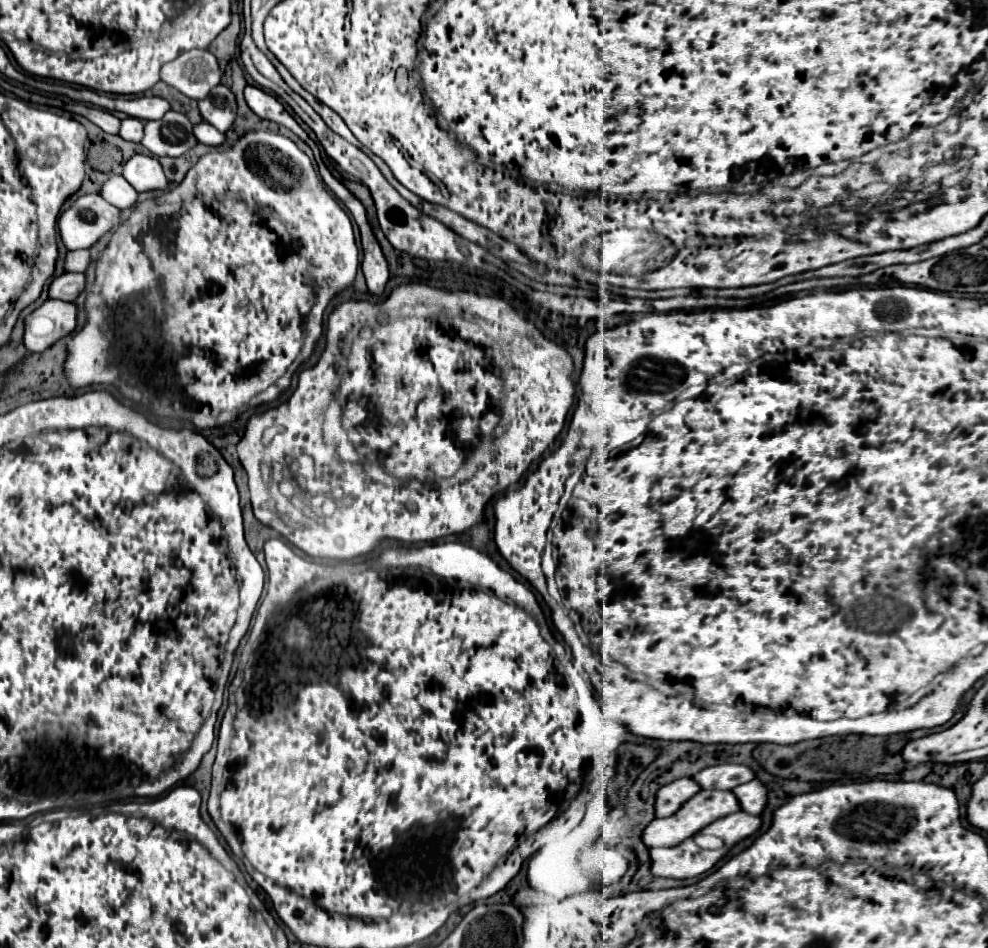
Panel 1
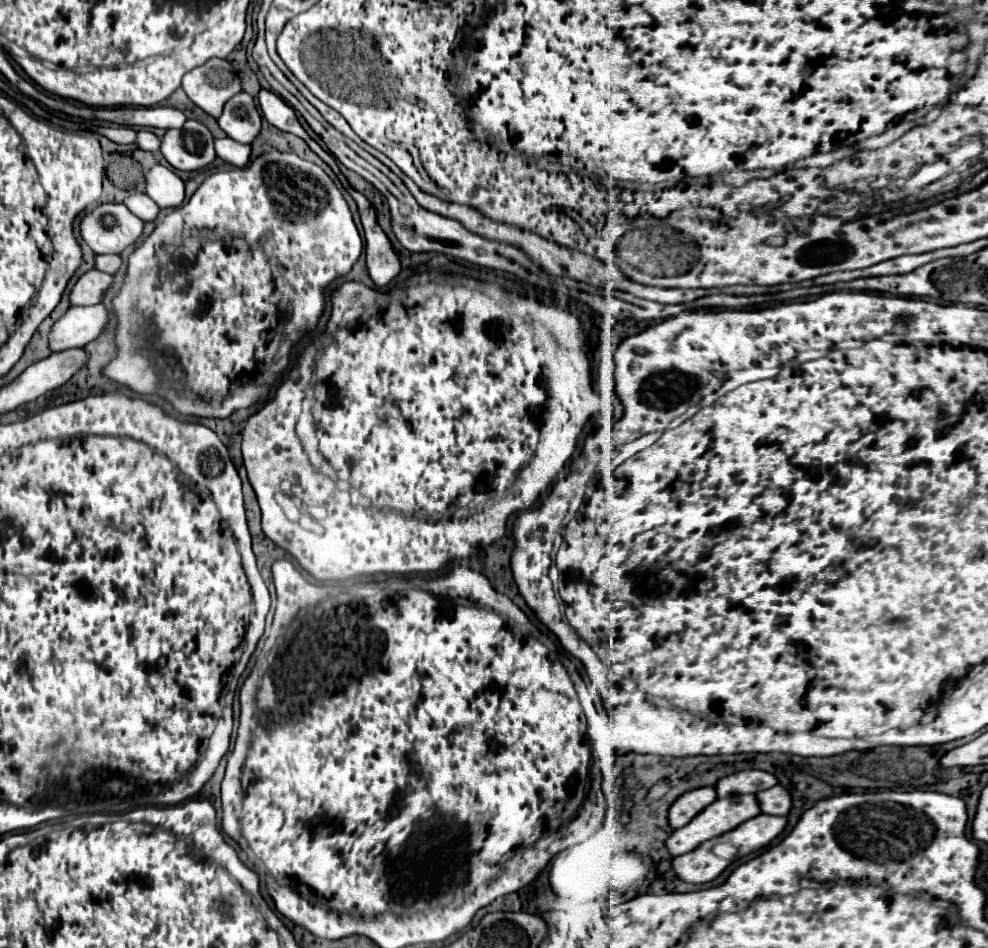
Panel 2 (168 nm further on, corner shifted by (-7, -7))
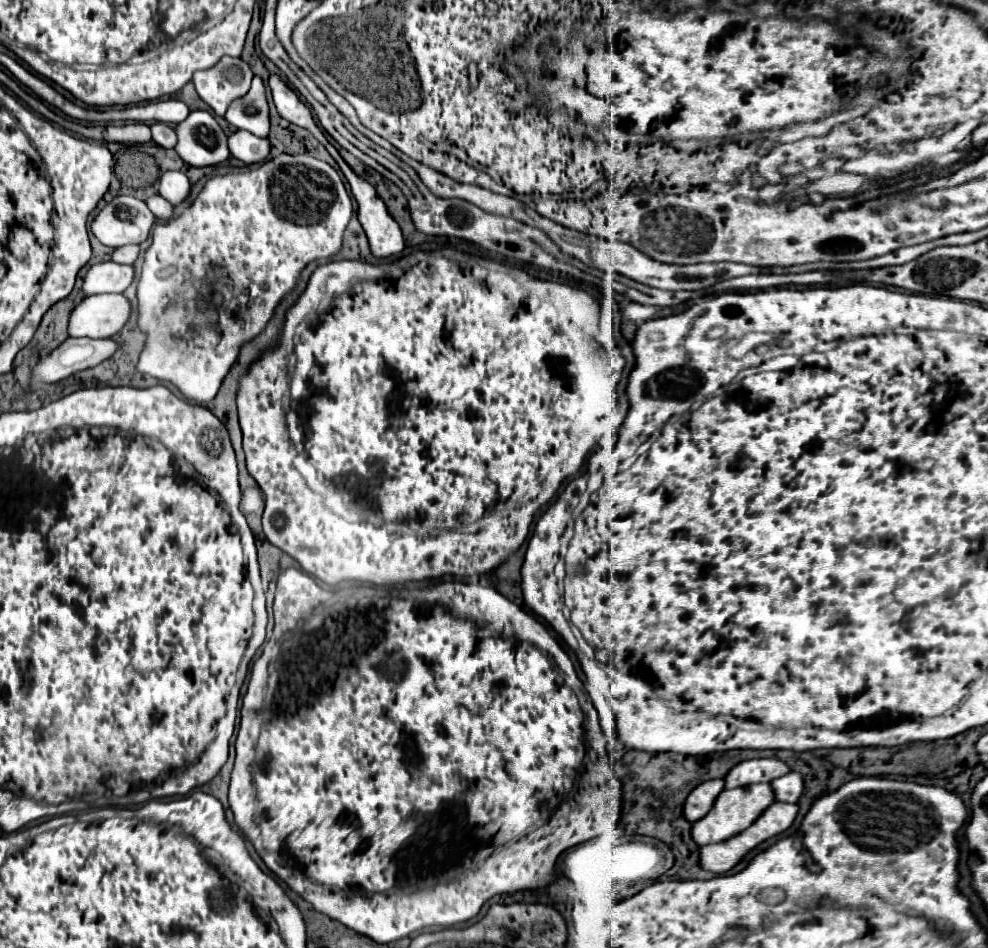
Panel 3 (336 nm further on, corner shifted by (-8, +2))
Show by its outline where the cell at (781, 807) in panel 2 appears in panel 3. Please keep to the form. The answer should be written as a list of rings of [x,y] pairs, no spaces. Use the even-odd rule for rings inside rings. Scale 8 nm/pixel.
[[[789,772],[789,774],[773,780],[771,788],[775,792],[775,800],[777,802],[797,802],[799,796],[801,796],[801,792],[803,792],[801,774]]]

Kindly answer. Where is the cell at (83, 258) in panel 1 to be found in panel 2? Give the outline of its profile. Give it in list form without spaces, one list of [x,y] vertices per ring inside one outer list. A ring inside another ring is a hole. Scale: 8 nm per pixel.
[[[98,255],[96,257],[96,269],[104,271],[104,273],[116,273],[122,265],[122,259],[120,255]]]

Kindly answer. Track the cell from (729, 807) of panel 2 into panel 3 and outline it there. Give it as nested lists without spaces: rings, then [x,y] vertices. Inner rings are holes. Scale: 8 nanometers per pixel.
[[[751,784],[749,788],[723,790],[721,796],[717,796],[717,800],[715,800],[713,808],[709,810],[709,814],[703,816],[701,820],[697,820],[691,826],[691,838],[697,846],[705,846],[705,844],[721,842],[729,836],[735,836],[741,830],[745,830],[771,802],[775,802],[775,794],[773,794],[769,784]]]

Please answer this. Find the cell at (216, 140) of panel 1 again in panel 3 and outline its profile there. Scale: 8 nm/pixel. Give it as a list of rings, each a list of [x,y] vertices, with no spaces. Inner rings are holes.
[[[237,130],[229,136],[229,150],[231,156],[245,164],[255,164],[263,162],[269,154],[269,140],[259,138],[247,130]]]

